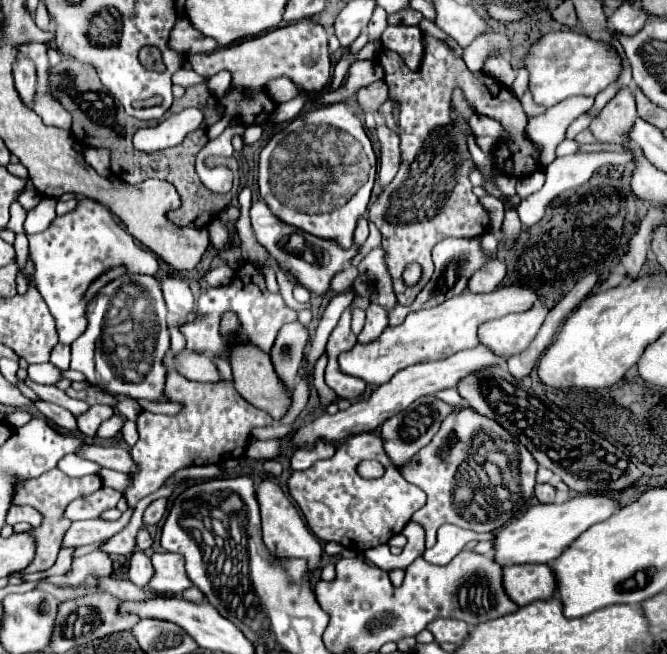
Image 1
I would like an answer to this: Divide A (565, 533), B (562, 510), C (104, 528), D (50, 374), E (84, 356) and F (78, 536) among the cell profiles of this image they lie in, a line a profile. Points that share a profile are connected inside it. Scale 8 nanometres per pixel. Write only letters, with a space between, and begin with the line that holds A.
A B
C F
D
E

